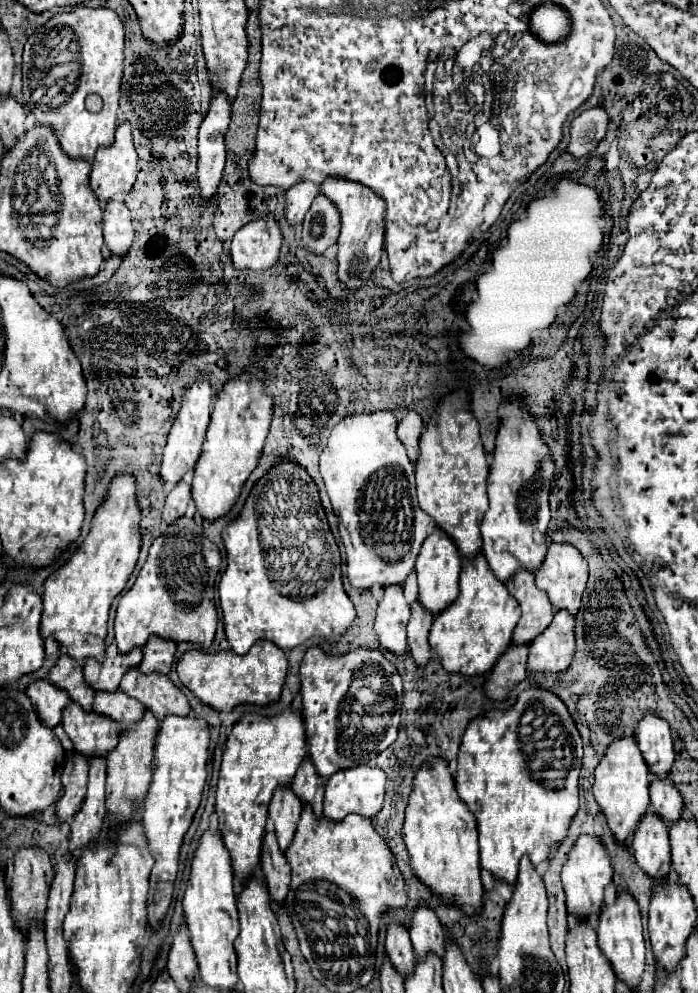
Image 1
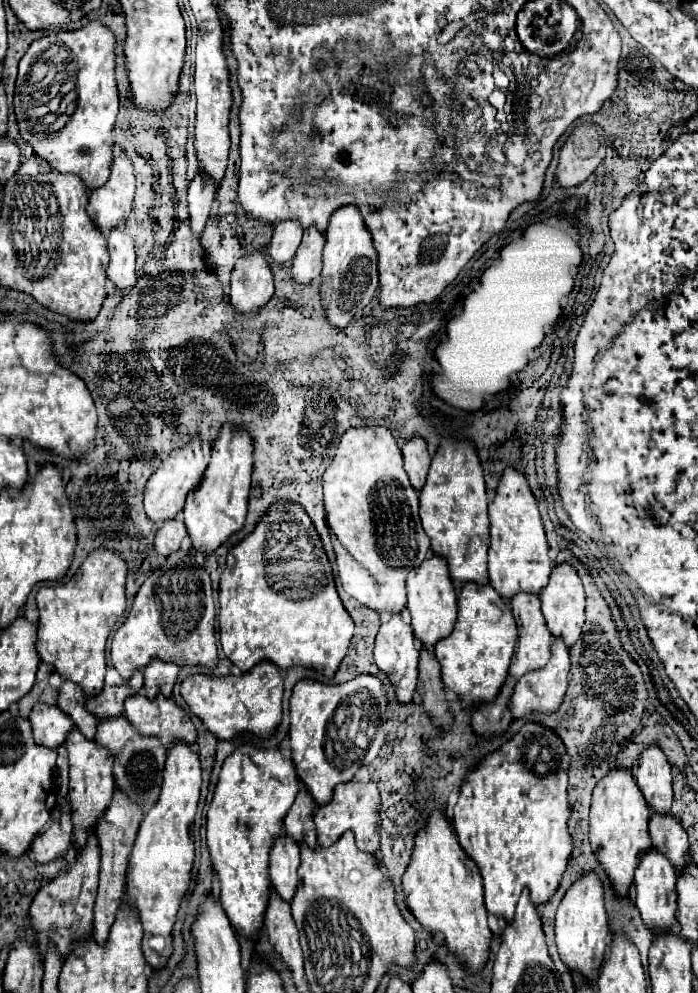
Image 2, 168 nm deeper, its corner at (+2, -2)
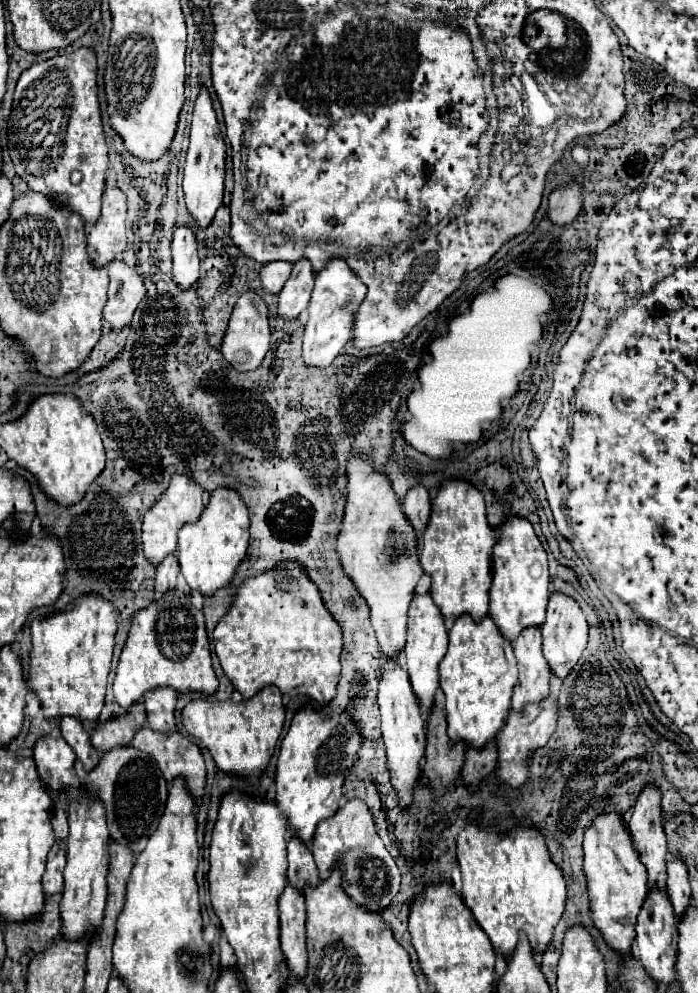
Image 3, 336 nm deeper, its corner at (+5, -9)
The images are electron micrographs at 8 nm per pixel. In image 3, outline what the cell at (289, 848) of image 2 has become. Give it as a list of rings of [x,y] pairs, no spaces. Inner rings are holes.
[[[290,881],[286,883],[280,899],[280,943],[288,965],[298,977],[306,975],[306,909],[304,895]]]

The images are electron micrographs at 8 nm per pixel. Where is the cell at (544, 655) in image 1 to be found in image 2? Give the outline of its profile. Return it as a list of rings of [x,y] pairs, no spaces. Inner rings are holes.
[[[555,640],[553,646],[551,646],[551,660],[549,660],[549,664],[543,670],[533,670],[533,672],[525,674],[515,684],[515,690],[513,690],[513,696],[511,696],[511,702],[509,702],[509,710],[511,710],[513,720],[525,718],[527,714],[533,714],[533,712],[555,714],[559,710],[559,706],[563,702],[563,696],[565,696],[565,690],[567,690],[569,666],[571,666],[571,662],[569,662],[567,646],[563,646],[561,640]]]

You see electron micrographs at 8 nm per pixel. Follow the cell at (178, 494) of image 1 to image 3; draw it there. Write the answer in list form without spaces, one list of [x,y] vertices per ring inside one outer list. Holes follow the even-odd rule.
[[[168,555],[164,557],[158,565],[156,565],[156,591],[164,593],[168,589],[176,587],[176,577],[178,577],[178,559],[176,555]]]

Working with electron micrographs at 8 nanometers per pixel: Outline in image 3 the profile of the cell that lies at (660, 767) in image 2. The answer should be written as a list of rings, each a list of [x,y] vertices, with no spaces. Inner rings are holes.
[[[650,781],[642,789],[642,793],[638,795],[638,801],[636,801],[636,807],[632,811],[628,829],[630,829],[630,835],[634,839],[634,847],[640,853],[640,861],[648,869],[648,885],[664,887],[666,885],[666,853],[668,853],[668,849],[666,849],[666,835],[664,835],[664,827],[662,827],[660,803],[662,803],[662,791],[658,789],[658,785],[654,781]]]

